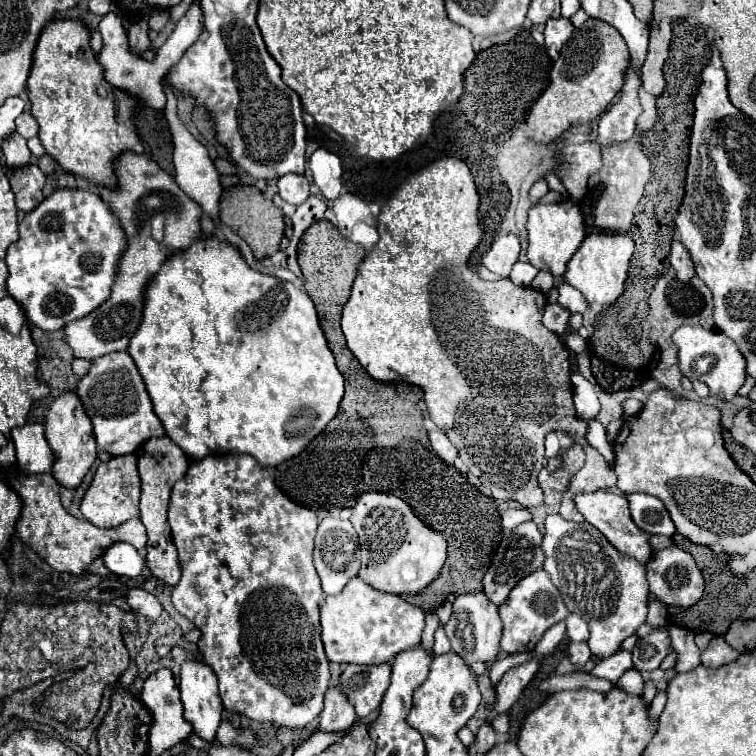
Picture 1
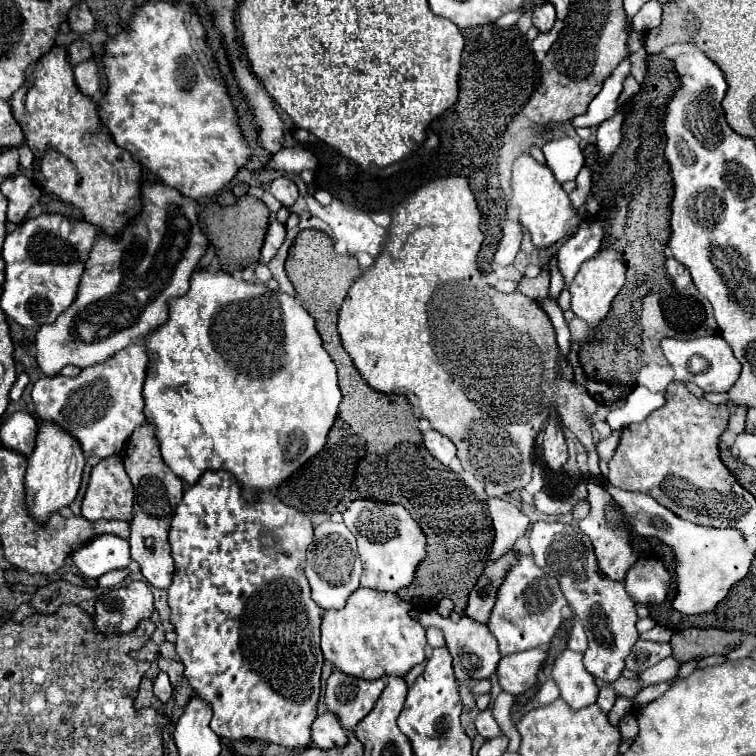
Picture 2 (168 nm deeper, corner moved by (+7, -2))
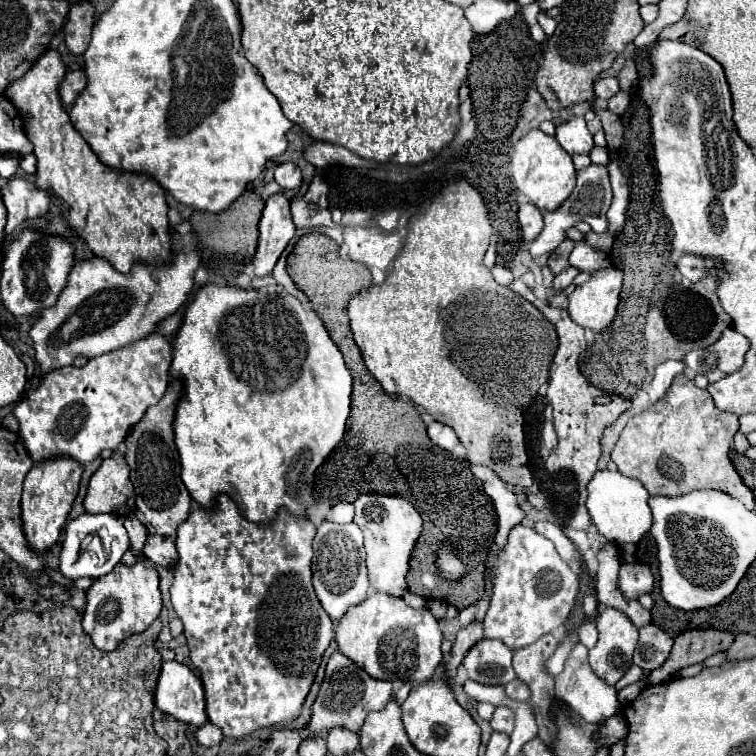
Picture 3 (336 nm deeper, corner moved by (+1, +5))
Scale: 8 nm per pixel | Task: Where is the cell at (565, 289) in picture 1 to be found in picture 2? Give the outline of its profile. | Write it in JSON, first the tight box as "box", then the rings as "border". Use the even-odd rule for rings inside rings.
{"box":[557,222,605,288],"border":[[[583,222],[581,228],[577,230],[577,234],[567,238],[561,244],[561,248],[557,252],[557,268],[561,270],[565,288],[569,288],[581,262],[591,258],[601,248],[603,238],[605,238],[605,230],[601,228],[601,224]]]}

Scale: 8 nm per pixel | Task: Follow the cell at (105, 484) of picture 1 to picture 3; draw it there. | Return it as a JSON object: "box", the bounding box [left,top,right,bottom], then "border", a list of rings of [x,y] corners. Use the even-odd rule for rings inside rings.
{"box":[83,451,135,517],"border":[[[115,451],[109,459],[103,459],[101,467],[91,475],[83,507],[87,513],[113,513],[119,517],[135,511],[135,491],[123,453]]]}

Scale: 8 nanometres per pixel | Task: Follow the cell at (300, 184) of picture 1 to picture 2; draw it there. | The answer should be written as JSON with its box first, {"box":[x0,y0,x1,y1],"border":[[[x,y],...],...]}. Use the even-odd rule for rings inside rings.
{"box":[269,176,299,210],"border":[[[277,176],[271,186],[269,186],[269,192],[283,204],[283,208],[291,210],[291,206],[295,204],[299,192],[297,192],[297,184],[291,180],[291,178],[285,178],[285,176]]]}

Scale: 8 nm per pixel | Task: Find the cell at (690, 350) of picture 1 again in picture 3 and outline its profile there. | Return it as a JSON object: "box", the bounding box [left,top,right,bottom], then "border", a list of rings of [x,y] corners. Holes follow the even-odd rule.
{"box":[685,329,749,381],"border":[[[725,329],[717,343],[701,351],[689,351],[685,355],[685,363],[695,373],[707,375],[709,381],[719,381],[725,375],[741,369],[747,351],[749,351],[747,337],[743,337],[735,329]]]}

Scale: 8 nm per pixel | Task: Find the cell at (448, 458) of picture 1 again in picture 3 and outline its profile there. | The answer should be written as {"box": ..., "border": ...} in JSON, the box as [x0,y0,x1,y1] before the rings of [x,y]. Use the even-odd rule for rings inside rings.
{"box":[427,421,459,451],"border":[[[433,421],[431,425],[427,425],[427,433],[429,433],[431,441],[433,441],[435,445],[439,445],[441,449],[445,449],[445,451],[453,451],[455,445],[459,443],[455,431],[453,431],[449,425],[439,423],[439,421]]]}

